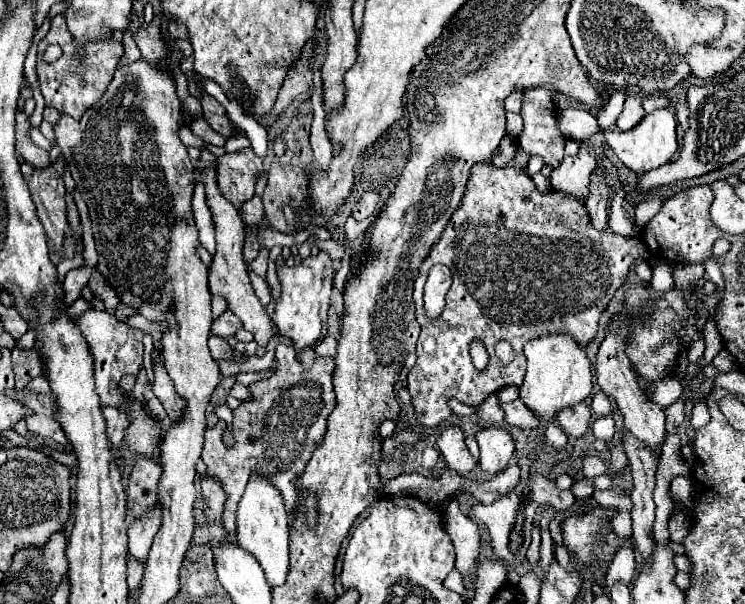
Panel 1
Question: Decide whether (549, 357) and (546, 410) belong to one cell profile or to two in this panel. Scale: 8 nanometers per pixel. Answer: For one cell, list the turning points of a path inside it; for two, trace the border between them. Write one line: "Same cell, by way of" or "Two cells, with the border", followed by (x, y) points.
Same cell, by way of (550, 384)

